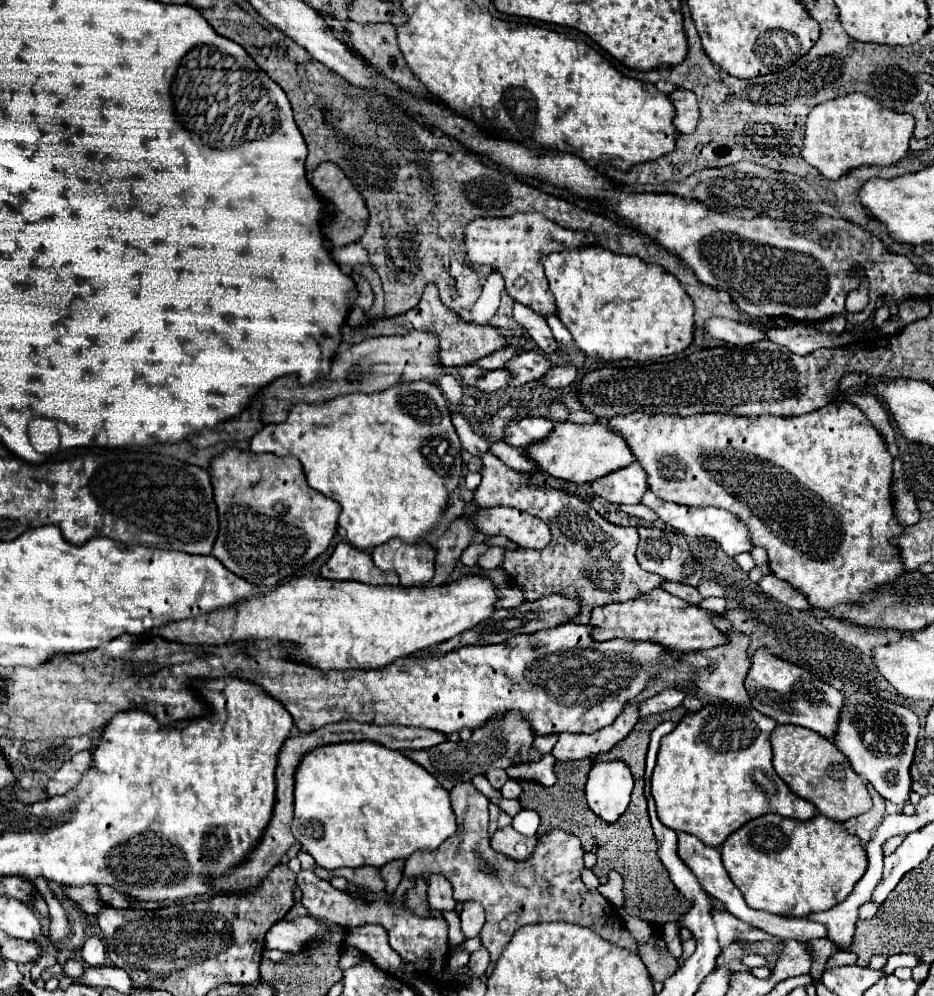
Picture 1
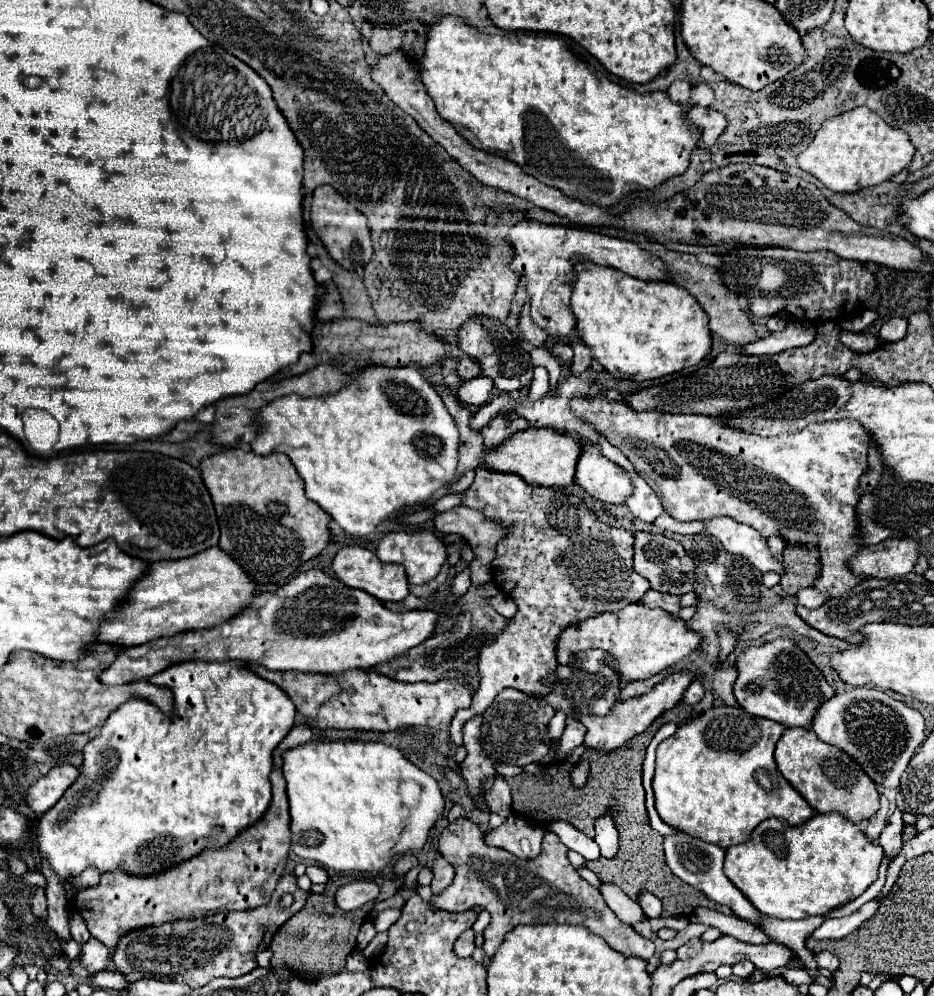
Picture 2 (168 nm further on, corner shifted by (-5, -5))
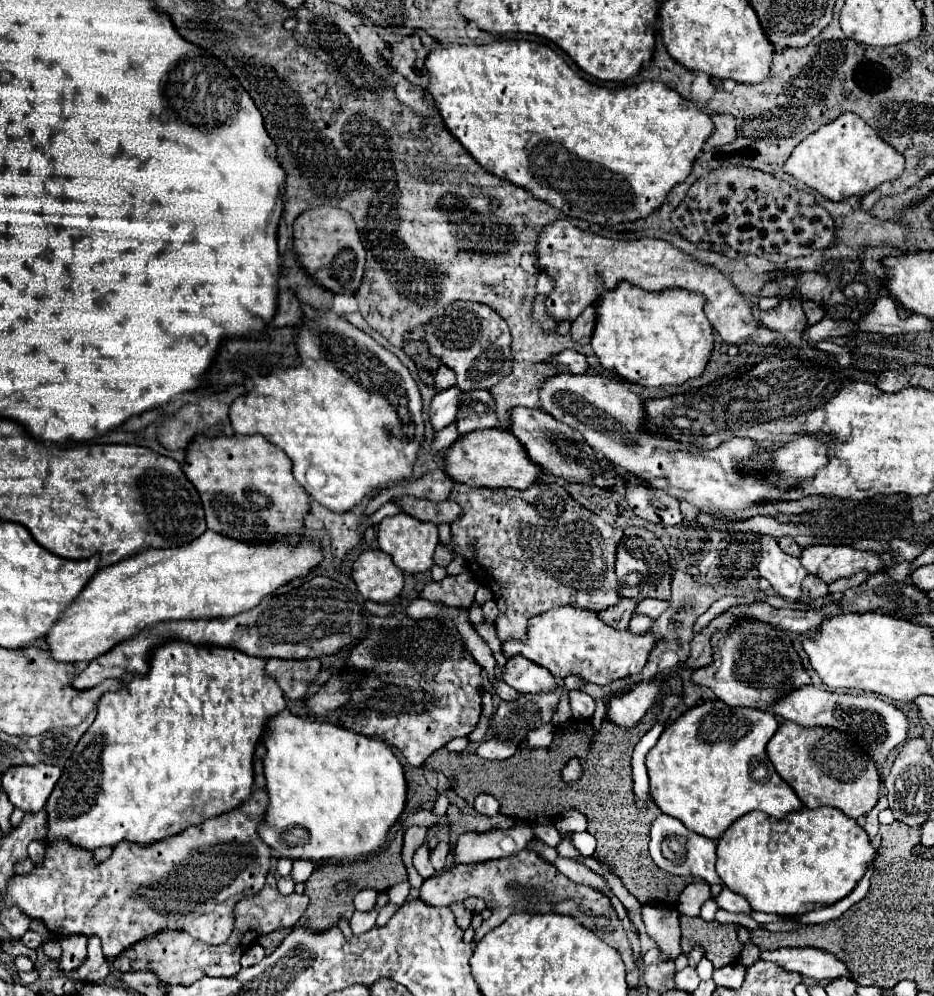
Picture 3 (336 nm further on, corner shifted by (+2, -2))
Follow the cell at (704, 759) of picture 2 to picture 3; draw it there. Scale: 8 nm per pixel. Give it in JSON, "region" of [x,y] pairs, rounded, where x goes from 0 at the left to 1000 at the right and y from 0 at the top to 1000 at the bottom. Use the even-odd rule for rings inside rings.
{"region":[[[757,704],[738,712],[725,724],[712,730],[703,748],[693,756],[695,796],[699,804],[712,818],[731,824],[736,832],[759,842],[770,842],[774,834],[781,832],[781,828],[785,828],[802,814],[817,814],[830,822],[838,822],[843,816],[855,814],[860,806],[834,780],[834,776],[828,774],[828,768],[819,756],[819,748],[832,732],[834,724],[830,718],[815,712],[781,710],[774,704]]]}

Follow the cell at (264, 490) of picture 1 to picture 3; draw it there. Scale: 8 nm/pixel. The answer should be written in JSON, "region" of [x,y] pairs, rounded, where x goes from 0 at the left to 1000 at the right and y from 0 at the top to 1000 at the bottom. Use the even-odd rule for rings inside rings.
{"region":[[[269,437],[269,439],[215,439],[213,443],[207,443],[200,449],[200,459],[196,467],[196,475],[200,481],[209,487],[209,491],[215,497],[215,505],[219,511],[222,531],[247,539],[252,543],[279,547],[290,545],[297,539],[318,539],[324,533],[327,519],[331,515],[331,497],[327,491],[316,483],[314,479],[314,465],[309,459],[294,451],[282,437]]]}

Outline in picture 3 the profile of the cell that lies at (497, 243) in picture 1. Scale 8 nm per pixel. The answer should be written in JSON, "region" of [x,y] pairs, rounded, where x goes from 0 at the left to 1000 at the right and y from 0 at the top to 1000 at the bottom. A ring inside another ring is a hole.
{"region":[[[596,220],[596,222],[592,222],[579,230],[579,234],[575,238],[575,246],[573,246],[573,258],[575,258],[577,270],[584,276],[592,278],[592,282],[594,282],[592,292],[584,300],[584,308],[586,308],[586,316],[590,320],[594,320],[596,324],[616,322],[624,314],[624,310],[631,308],[646,290],[656,290],[663,282],[669,280],[669,282],[673,282],[673,284],[678,284],[691,292],[710,292],[710,290],[727,288],[727,290],[751,294],[757,300],[757,320],[761,322],[763,330],[772,336],[772,340],[783,344],[783,346],[806,336],[808,328],[810,328],[810,320],[806,316],[802,302],[798,302],[791,296],[791,292],[783,286],[783,282],[774,274],[770,274],[768,270],[763,270],[759,266],[744,262],[740,256],[729,254],[718,244],[708,242],[708,240],[693,240],[691,238],[691,240],[678,240],[678,242],[658,242],[658,240],[650,240],[650,238],[643,238],[637,234],[622,232],[616,226],[611,226],[607,220]],[[639,276],[643,276],[646,282],[641,282]]]}

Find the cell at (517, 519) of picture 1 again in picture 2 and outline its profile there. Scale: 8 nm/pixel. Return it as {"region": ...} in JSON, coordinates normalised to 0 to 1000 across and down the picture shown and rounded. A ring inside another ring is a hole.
{"region":[[[488,508],[480,514],[467,516],[463,524],[473,536],[493,536],[499,540],[510,558],[502,566],[506,587],[513,588],[527,582],[526,564],[529,550],[540,536],[537,528],[520,522],[516,514],[499,508]]]}

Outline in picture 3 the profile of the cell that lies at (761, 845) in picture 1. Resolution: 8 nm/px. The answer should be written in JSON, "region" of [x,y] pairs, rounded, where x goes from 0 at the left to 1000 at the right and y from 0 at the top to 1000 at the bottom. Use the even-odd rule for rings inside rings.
{"region":[[[860,810],[838,822],[820,819],[814,814],[804,814],[787,824],[774,836],[774,840],[770,840],[766,870],[776,891],[796,899],[808,915],[860,919],[864,915],[892,909],[898,903],[907,901],[915,893],[918,885],[926,879],[926,870],[933,864],[935,856],[937,850],[933,848],[926,832],[894,810]]]}

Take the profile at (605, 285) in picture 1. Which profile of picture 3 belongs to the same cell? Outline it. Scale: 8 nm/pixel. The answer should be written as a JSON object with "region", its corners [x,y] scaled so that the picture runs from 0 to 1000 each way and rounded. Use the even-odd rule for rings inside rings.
{"region":[[[663,282],[658,290],[648,290],[637,300],[637,330],[633,338],[633,348],[641,364],[663,379],[684,385],[691,389],[703,387],[727,387],[740,379],[751,377],[761,352],[763,352],[763,328],[753,312],[753,298],[733,290],[710,290],[710,292],[688,292],[671,282]]]}

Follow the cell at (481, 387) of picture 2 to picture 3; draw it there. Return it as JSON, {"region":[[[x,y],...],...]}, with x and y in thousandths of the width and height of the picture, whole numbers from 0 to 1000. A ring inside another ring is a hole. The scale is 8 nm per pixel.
{"region":[[[481,389],[476,393],[470,393],[459,409],[459,417],[461,417],[461,425],[466,429],[466,433],[483,427],[489,419],[491,413],[491,397],[496,393],[491,393],[491,389]]]}

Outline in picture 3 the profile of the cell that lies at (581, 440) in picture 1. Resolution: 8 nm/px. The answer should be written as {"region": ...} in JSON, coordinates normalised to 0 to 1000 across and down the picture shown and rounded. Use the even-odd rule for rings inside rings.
{"region":[[[517,431],[502,437],[494,437],[476,457],[479,461],[479,477],[483,477],[489,485],[500,485],[509,489],[551,489],[566,491],[581,471],[569,463],[562,449],[549,439],[543,431]]]}

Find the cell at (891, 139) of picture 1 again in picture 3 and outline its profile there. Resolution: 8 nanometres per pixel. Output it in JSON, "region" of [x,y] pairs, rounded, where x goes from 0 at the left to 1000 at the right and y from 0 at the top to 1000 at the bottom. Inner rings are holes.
{"region":[[[900,113],[894,121],[881,126],[862,138],[840,162],[838,172],[860,182],[890,202],[903,202],[911,196],[928,196],[948,182],[956,182],[967,174],[969,158],[948,144],[935,128],[915,113]]]}

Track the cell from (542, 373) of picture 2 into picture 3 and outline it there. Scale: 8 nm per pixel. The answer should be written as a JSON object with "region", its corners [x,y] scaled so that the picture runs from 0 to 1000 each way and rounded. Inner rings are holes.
{"region":[[[605,350],[601,354],[596,354],[588,366],[592,370],[599,370],[599,372],[607,372],[607,374],[626,374],[628,372],[628,360],[624,354],[616,352],[616,350]]]}

